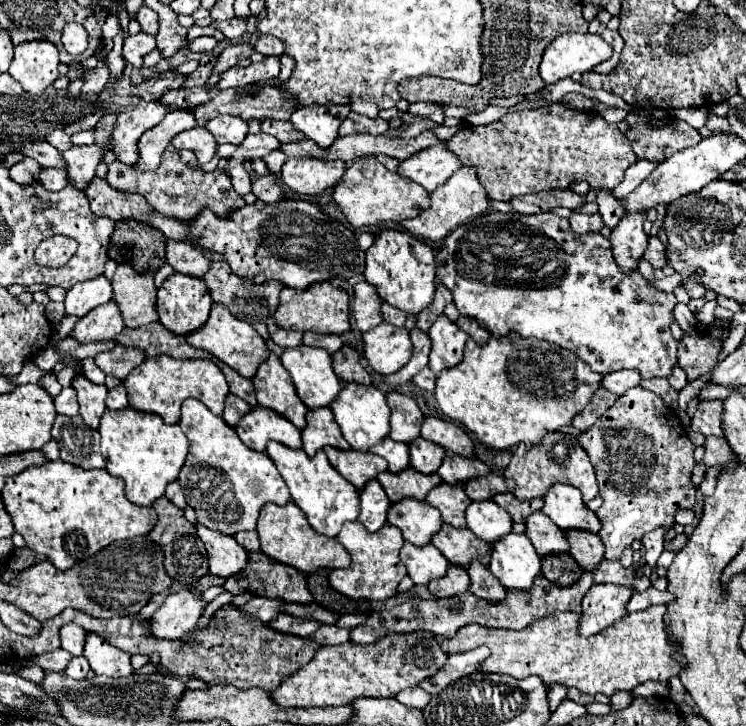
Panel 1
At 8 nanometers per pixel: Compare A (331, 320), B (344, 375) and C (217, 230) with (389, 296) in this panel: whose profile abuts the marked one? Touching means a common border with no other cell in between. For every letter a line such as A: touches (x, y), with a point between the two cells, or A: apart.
A: apart
B: apart
C: touches (364, 262)

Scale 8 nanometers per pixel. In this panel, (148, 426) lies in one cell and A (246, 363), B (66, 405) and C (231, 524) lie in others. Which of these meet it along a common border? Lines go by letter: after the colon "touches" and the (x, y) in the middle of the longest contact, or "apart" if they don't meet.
A: apart
B: apart
C: touches (187, 449)

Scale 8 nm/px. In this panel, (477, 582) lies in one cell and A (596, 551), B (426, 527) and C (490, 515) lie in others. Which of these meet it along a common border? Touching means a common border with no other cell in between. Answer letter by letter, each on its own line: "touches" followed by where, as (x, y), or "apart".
A: apart
B: apart
C: apart

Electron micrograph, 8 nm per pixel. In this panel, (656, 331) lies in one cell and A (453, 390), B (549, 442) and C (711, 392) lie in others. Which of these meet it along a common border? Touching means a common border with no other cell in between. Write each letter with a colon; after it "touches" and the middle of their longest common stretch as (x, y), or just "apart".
A: touches (583, 361)
B: apart
C: apart

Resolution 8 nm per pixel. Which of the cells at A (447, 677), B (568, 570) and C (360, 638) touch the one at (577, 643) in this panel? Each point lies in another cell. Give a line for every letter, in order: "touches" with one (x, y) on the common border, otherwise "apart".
A: touches (474, 648)
B: apart
C: touches (504, 628)

